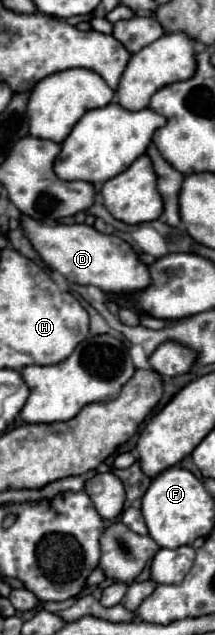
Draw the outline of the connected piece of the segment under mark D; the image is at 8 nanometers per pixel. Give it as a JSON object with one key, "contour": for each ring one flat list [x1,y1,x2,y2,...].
{"contour":[[21,215,23,235,31,241,33,249,41,255,41,259,57,273,65,275,71,283,79,285,95,285,101,291,119,291,131,293,147,287,151,283,147,267,139,261,137,253,131,245,115,235,103,235,85,223,75,225,47,225,37,223,29,215]]}

